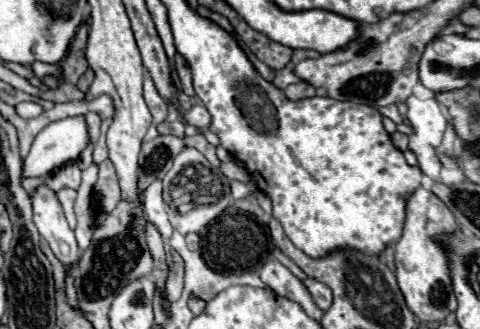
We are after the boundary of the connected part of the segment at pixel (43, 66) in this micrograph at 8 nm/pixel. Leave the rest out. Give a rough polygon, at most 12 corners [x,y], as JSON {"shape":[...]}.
{"shape":[[34,62],[32,70],[38,78],[56,74],[62,62],[48,66],[46,62]]}

